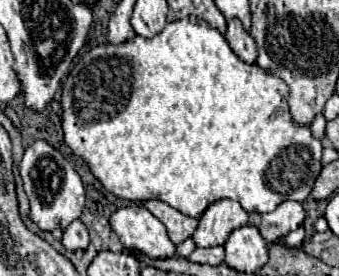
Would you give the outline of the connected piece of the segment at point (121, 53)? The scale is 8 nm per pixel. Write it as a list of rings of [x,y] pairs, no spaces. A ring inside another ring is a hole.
[[[185,17],[169,23],[159,35],[145,39],[135,35],[133,39],[125,43],[105,43],[89,49],[71,69],[65,85],[63,85],[63,133],[65,143],[73,149],[75,155],[79,155],[91,169],[91,173],[103,183],[107,191],[121,199],[129,201],[147,201],[147,199],[159,199],[171,205],[173,209],[189,215],[189,217],[201,217],[201,213],[207,209],[209,203],[219,199],[233,199],[237,201],[247,213],[269,213],[279,203],[291,199],[297,203],[303,203],[311,191],[313,185],[323,169],[321,155],[323,155],[323,143],[311,133],[309,125],[299,125],[293,121],[287,105],[289,87],[281,77],[273,73],[265,73],[257,63],[249,65],[241,61],[233,49],[229,47],[227,39],[217,31],[211,29],[205,21],[199,17]]]

